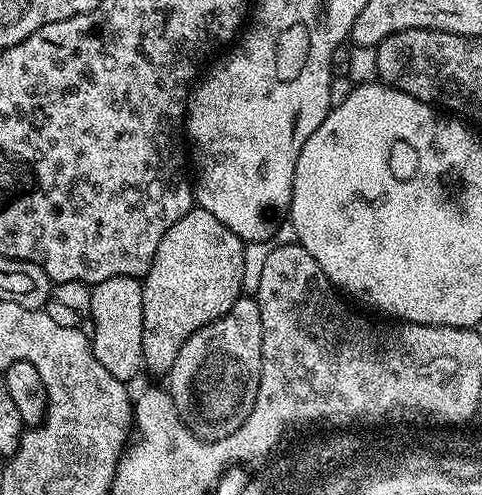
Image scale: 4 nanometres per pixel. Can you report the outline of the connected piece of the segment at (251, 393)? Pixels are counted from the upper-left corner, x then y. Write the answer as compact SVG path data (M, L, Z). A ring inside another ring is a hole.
M244 294L232 310L216 322L208 322L180 346L176 362L168 373L168 391L174 398L178 416L201 440L219 440L234 435L248 418L258 397L262 373L260 306L253 295Z

